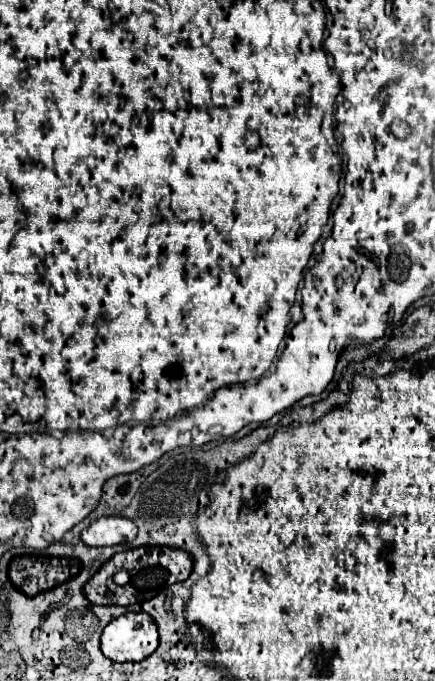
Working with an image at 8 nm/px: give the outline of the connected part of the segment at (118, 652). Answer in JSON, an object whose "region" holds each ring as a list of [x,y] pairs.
{"region":[[[126,613],[106,625],[100,639],[102,653],[116,661],[142,661],[158,647],[158,629],[146,613]]]}

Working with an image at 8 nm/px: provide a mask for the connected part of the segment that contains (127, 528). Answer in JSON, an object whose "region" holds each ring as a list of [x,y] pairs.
{"region":[[[102,517],[86,527],[80,537],[88,547],[104,547],[104,545],[118,545],[130,543],[136,537],[136,525],[124,517]]]}

